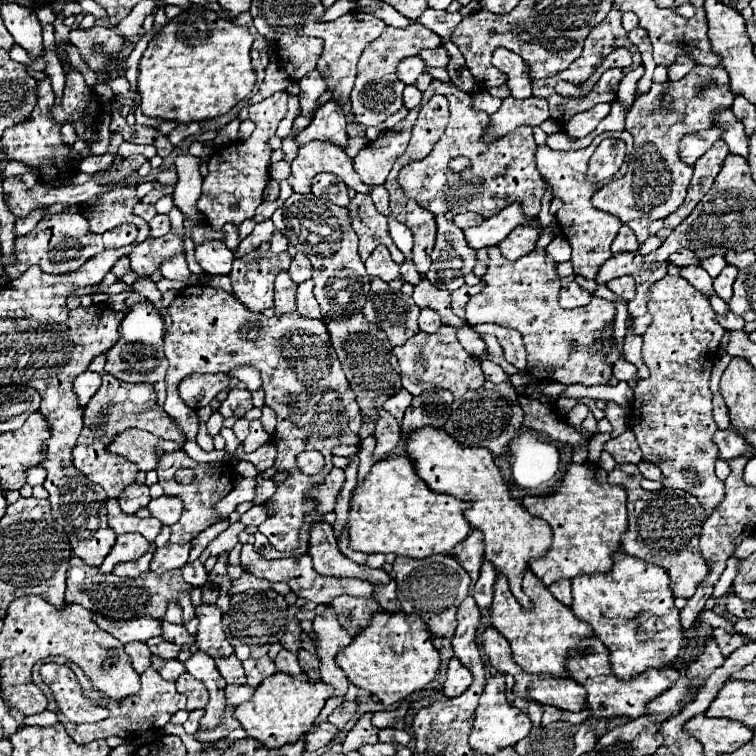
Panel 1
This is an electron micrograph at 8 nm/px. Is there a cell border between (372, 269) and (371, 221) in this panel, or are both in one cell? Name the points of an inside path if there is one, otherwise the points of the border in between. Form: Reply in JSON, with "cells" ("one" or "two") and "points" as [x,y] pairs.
{"cells":"two","points":[[364,261],[373,253],[373,250],[375,250],[377,246],[385,245],[389,249],[392,259],[397,264],[400,265]]}

